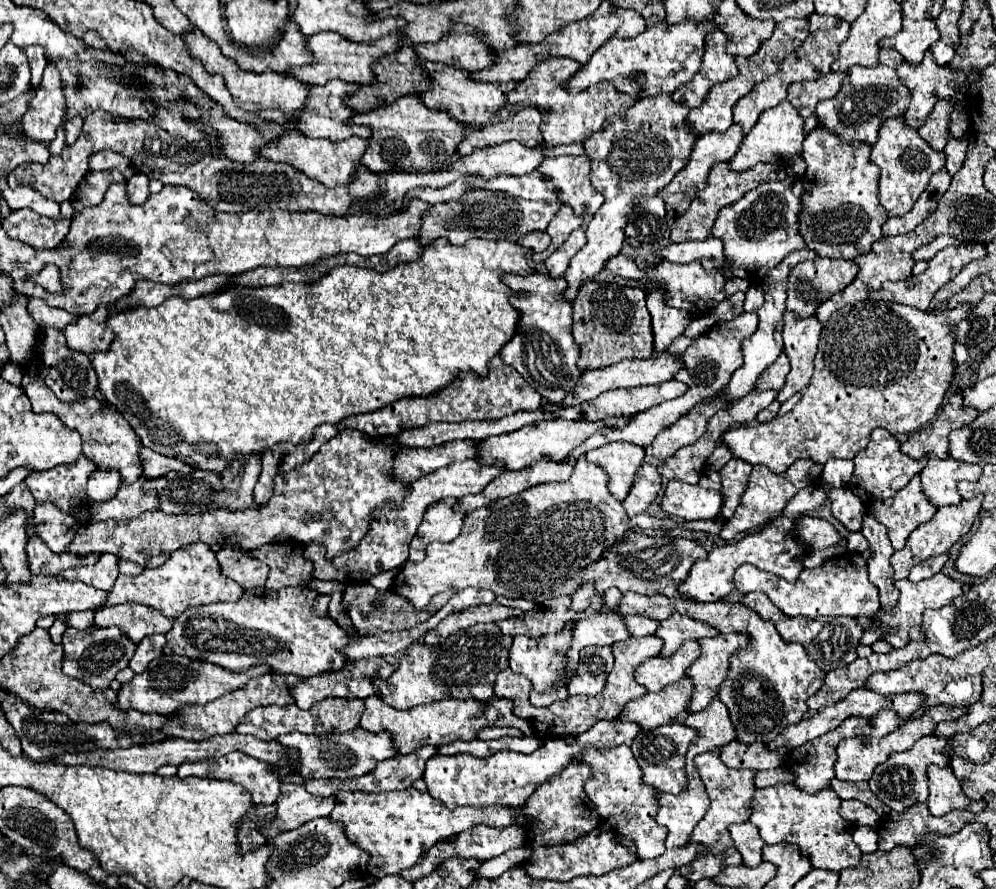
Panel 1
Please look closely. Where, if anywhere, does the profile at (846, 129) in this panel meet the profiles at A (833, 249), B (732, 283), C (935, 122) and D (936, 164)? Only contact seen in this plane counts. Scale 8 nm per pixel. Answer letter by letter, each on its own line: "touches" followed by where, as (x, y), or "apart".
A: touches (843, 139)
B: apart
C: apart
D: touches (882, 124)

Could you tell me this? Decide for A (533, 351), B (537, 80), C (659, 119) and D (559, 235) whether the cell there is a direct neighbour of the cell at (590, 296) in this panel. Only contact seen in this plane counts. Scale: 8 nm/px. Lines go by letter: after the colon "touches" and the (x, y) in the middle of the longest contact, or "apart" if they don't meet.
A: touches (574, 338)
B: apart
C: touches (578, 289)
D: apart

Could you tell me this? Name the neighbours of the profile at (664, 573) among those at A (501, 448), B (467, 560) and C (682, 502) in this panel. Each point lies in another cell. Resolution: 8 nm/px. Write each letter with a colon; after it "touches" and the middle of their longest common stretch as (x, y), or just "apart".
A: apart
B: touches (605, 551)
C: apart

